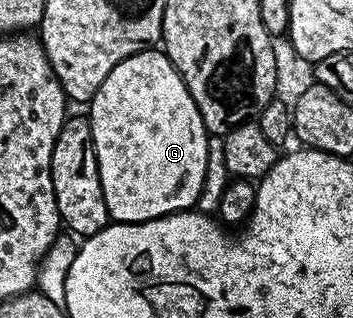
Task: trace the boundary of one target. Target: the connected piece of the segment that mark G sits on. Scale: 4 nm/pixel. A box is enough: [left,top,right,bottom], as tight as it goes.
[89,52,209,224]

